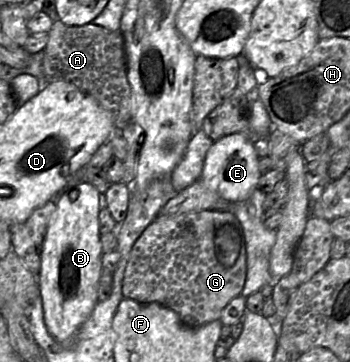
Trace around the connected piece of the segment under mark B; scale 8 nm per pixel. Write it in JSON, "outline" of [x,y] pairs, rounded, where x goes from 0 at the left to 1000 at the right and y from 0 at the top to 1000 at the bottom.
{"outline":[[[234,506],[169,544],[131,641],[117,699],[117,738],[106,757],[109,790],[131,903],[140,920],[171,945],[197,939],[220,917],[280,837],[277,790],[291,749],[289,707],[294,699],[283,586],[294,569],[294,536],[266,511]]]}

